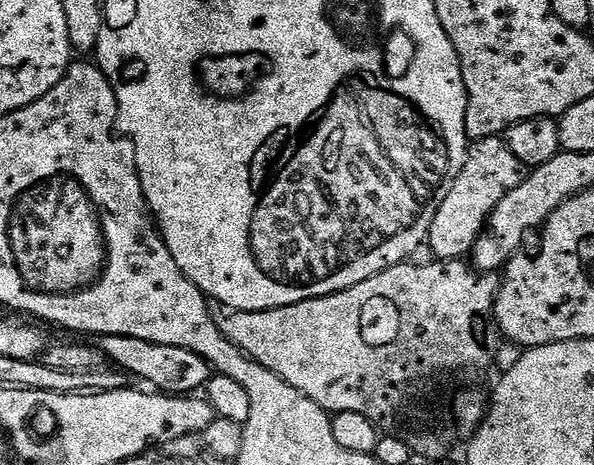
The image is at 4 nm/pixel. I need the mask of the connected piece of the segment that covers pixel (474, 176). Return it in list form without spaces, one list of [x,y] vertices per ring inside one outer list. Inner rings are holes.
[[[503,136],[483,137],[468,150],[468,158],[446,199],[442,199],[442,207],[438,207],[438,215],[434,215],[434,223],[430,223],[427,244],[434,251],[437,261],[458,261],[467,258],[472,251],[472,244],[488,224],[488,217],[518,187],[522,180],[520,160],[510,151],[507,140]]]

